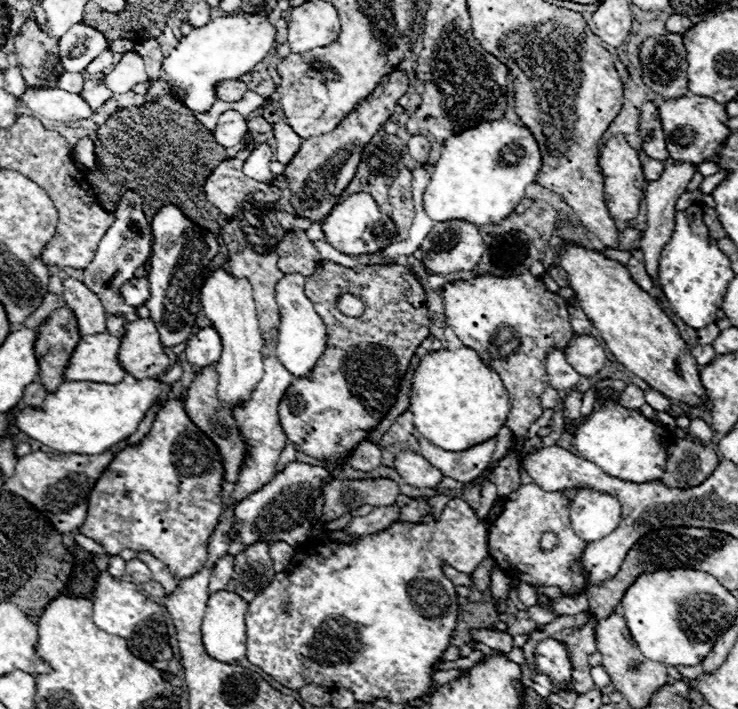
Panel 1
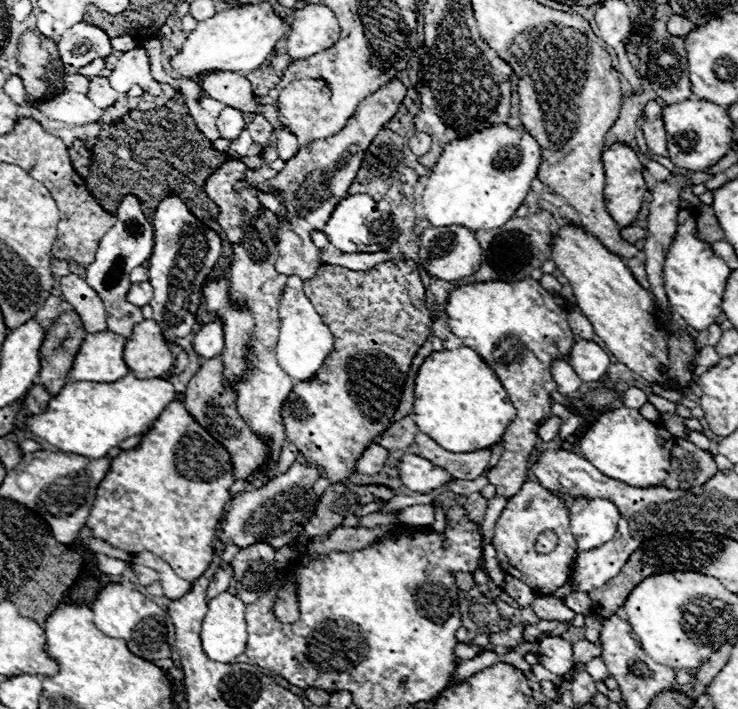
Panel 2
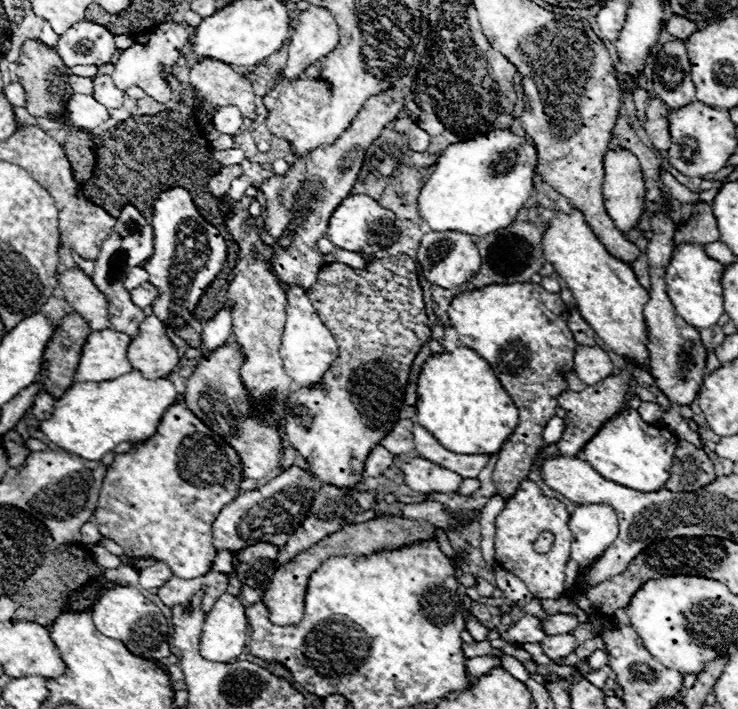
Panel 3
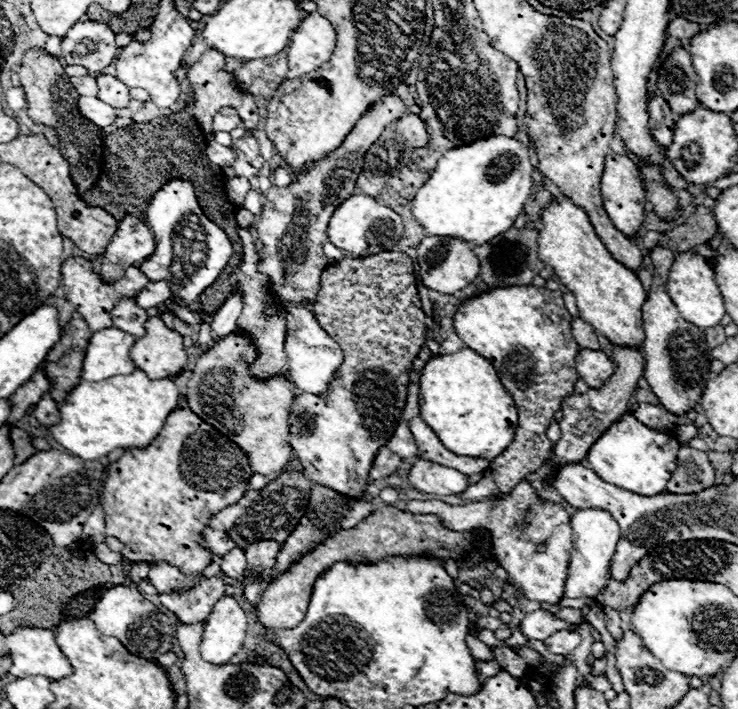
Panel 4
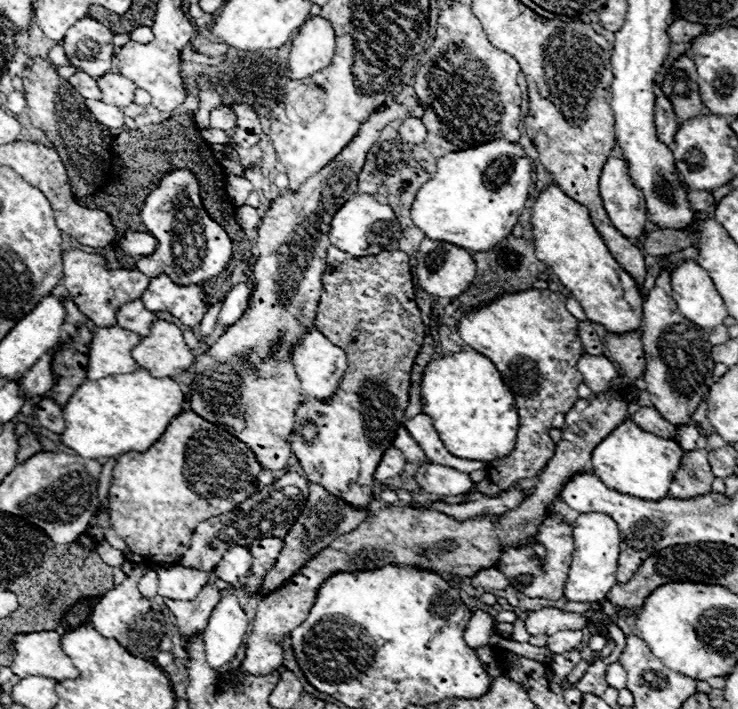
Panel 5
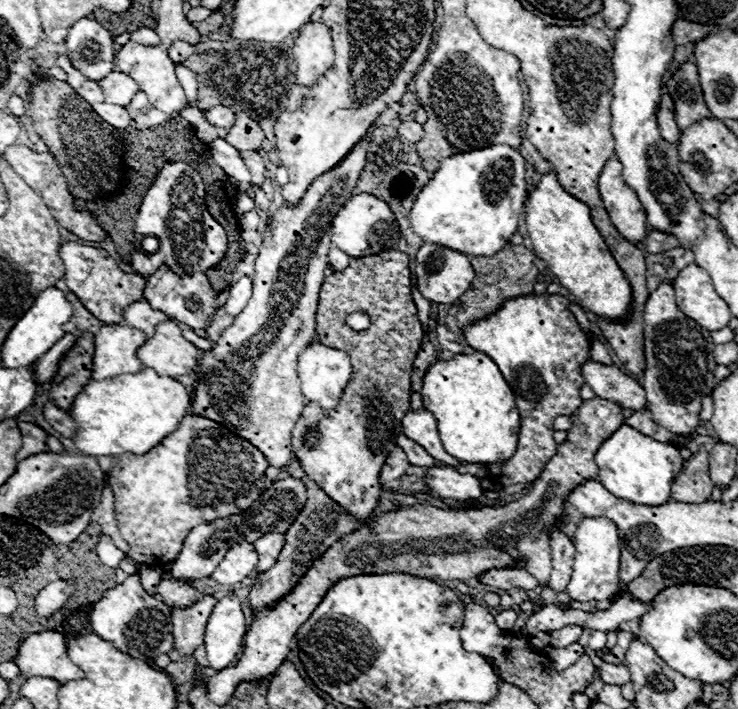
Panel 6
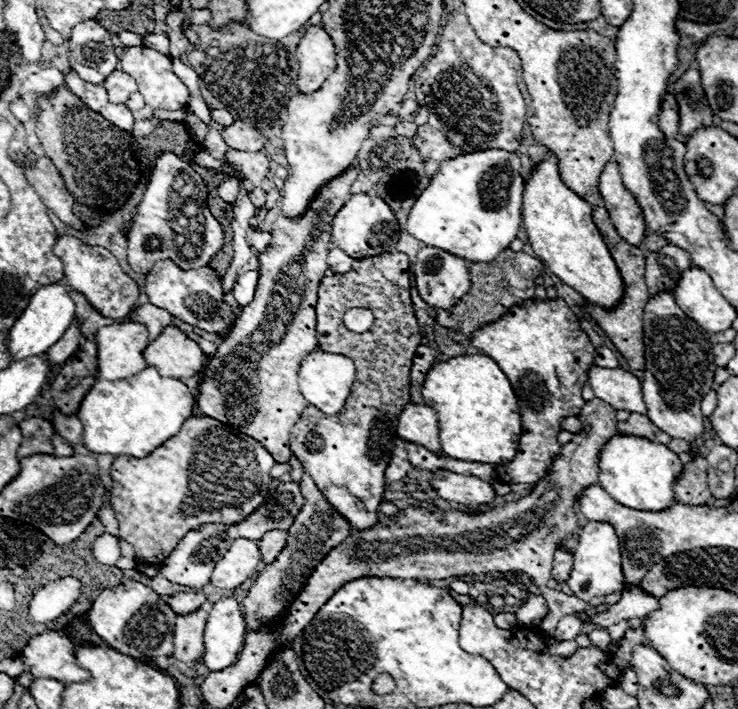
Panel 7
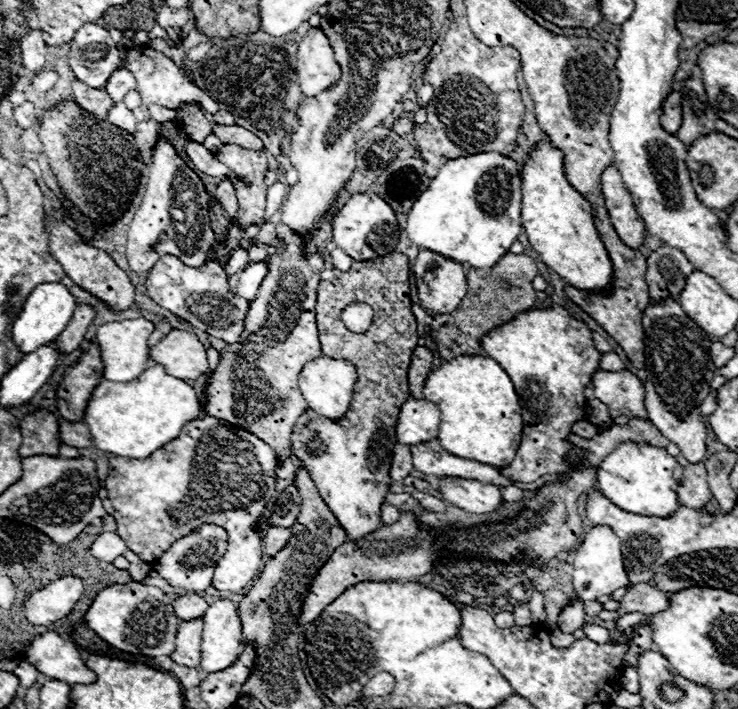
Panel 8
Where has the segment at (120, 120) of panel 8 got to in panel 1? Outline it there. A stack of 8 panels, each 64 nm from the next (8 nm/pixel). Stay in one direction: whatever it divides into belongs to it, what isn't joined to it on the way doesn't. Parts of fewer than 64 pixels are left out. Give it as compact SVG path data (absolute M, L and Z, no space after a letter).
M26 88L20 104L60 122L86 120L94 114L80 94L70 94L60 88Z

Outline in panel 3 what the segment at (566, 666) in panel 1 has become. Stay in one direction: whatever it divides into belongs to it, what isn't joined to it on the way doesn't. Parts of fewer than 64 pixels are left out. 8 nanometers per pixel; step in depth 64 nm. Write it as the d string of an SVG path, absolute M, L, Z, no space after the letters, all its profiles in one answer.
M554 634L546 636L540 644L544 648L544 654L548 654L550 658L564 658L576 650L578 640L572 634Z

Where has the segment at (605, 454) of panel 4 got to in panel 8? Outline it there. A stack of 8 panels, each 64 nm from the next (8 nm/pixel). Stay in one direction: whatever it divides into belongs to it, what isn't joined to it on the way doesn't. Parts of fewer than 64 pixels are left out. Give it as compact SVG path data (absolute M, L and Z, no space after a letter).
M626 442L620 444L604 462L598 466L598 488L612 504L624 508L626 512L640 514L640 516L660 516L668 518L676 508L680 508L676 498L676 488L682 480L682 466L672 458L664 448L656 448L650 444L634 444Z

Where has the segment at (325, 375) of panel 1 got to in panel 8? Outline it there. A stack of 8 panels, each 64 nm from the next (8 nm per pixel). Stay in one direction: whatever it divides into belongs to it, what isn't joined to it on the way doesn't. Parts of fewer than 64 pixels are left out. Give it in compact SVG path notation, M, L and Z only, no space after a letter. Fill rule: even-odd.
M392 252L388 256L380 256L378 260L364 260L354 262L348 272L338 272L334 280L322 280L318 286L318 304L316 304L316 320L318 320L318 336L322 354L328 358L338 360L350 360L358 368L358 382L354 388L354 398L348 414L334 422L326 420L320 414L314 414L314 410L306 410L304 416L296 422L290 442L292 442L292 454L302 462L302 466L312 476L322 500L332 508L332 514L338 516L340 526L344 532L348 532L348 540L358 540L360 536L372 534L382 524L382 504L390 490L390 464L392 464L392 450L396 446L396 416L400 414L402 404L410 398L408 390L408 364L412 350L418 346L418 334L416 334L416 318L410 310L410 262L404 254ZM342 302L366 302L374 310L374 322L364 334L350 332L342 320Z

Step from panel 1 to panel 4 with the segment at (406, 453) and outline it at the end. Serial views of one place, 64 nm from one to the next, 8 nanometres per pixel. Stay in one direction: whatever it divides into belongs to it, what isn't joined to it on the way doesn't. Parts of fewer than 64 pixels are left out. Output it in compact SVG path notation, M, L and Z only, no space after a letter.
M416 460L408 474L410 484L426 494L460 494L468 488L468 476L460 476L460 472L452 472L452 468L444 468L440 464L432 464L428 460Z

